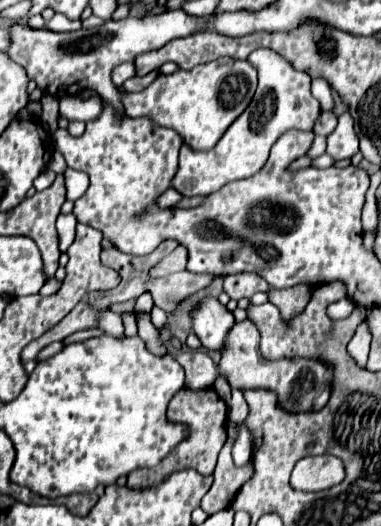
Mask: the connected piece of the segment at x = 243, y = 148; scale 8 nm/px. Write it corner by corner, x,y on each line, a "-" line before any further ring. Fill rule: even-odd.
257,48
249,54
247,62
259,72
259,86
251,104
247,106
247,112
243,112
243,116
231,124
213,150
195,152
189,146
181,146
179,170
173,178
173,188
177,188
183,196
211,194
233,180
257,174
265,166
269,150
281,134
287,130
311,132
321,114
319,100
311,94
311,76
307,72
295,70
287,58
271,48

